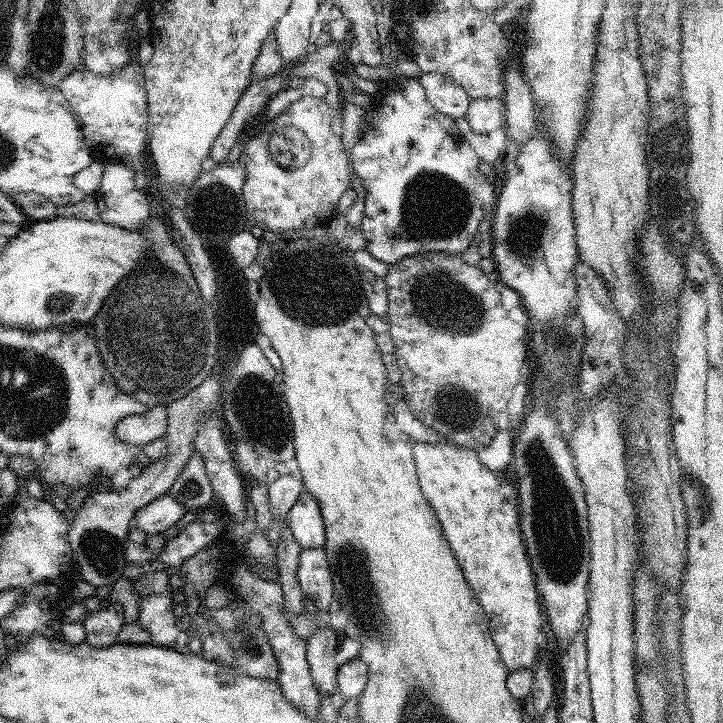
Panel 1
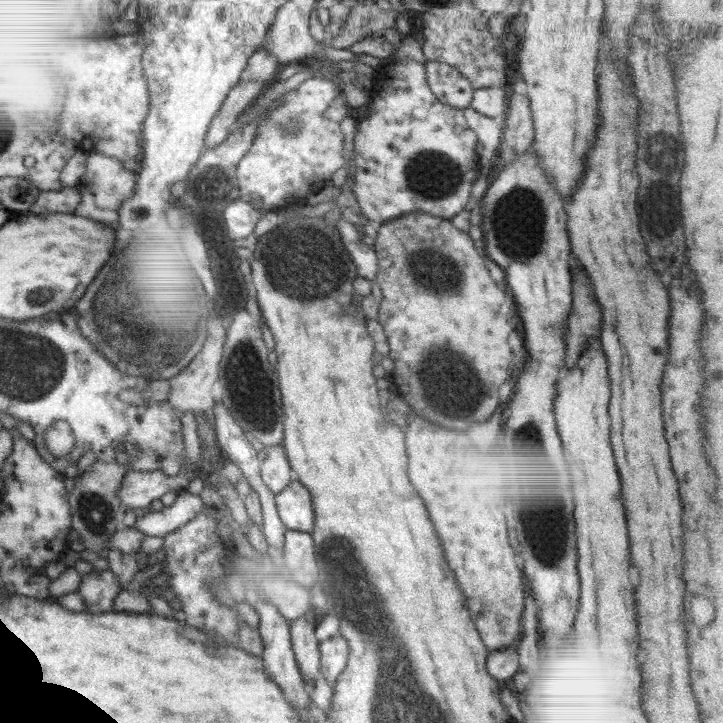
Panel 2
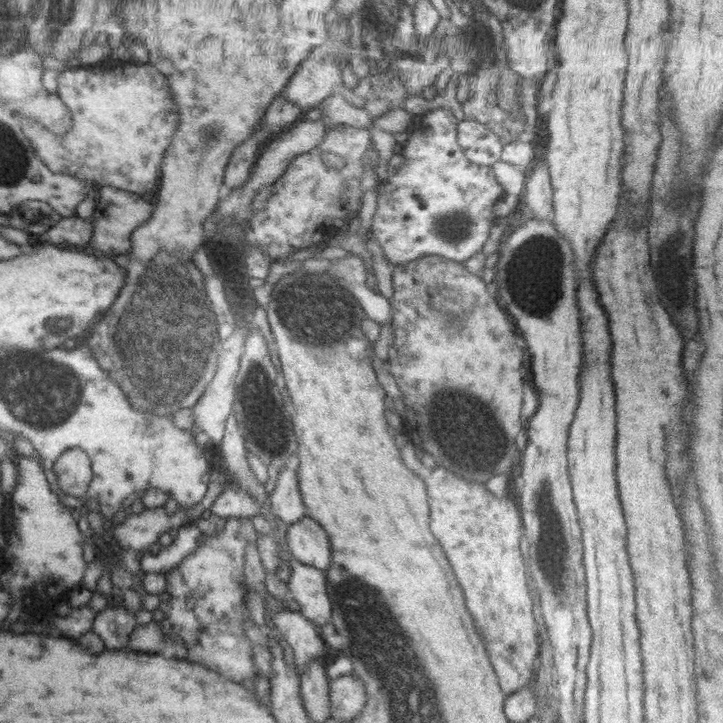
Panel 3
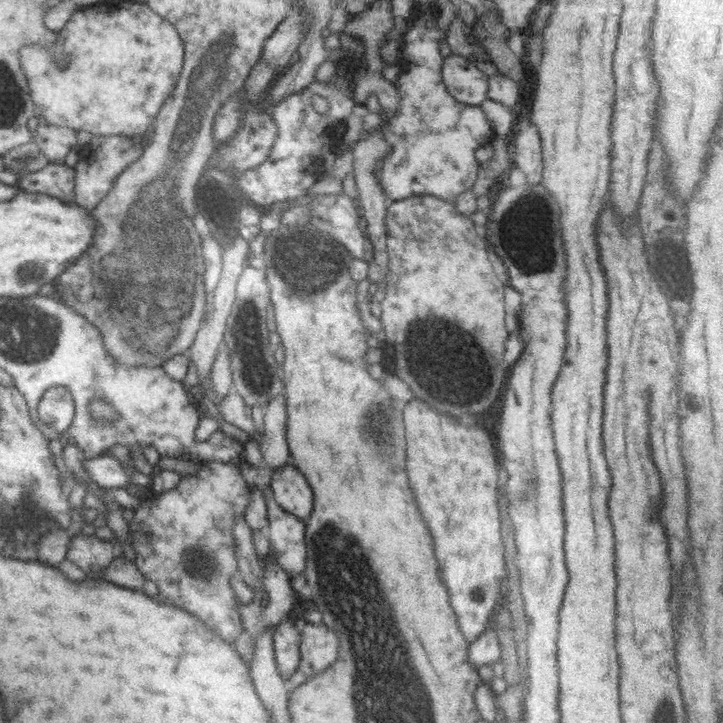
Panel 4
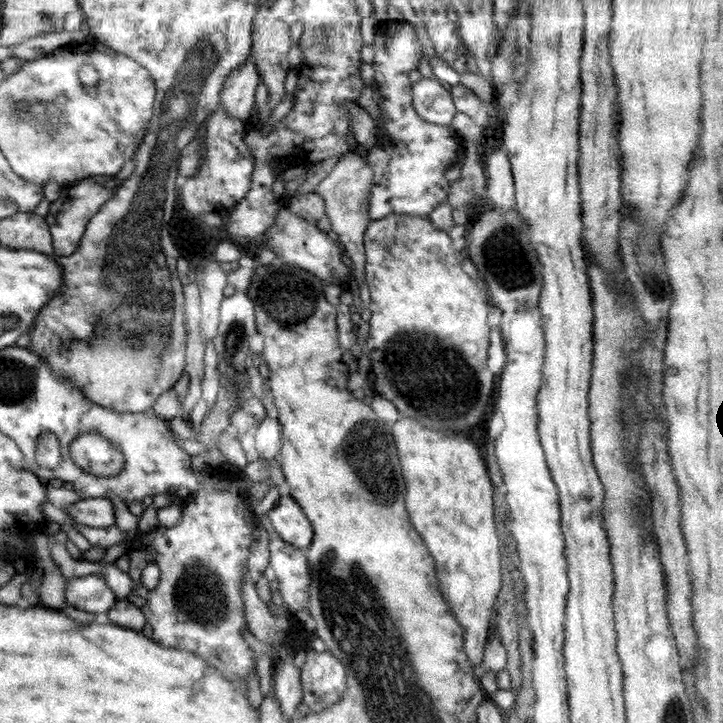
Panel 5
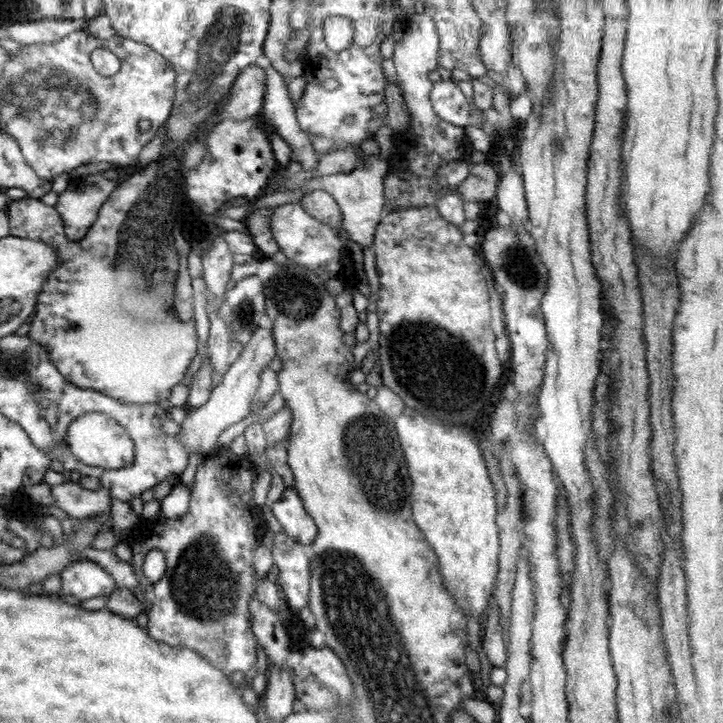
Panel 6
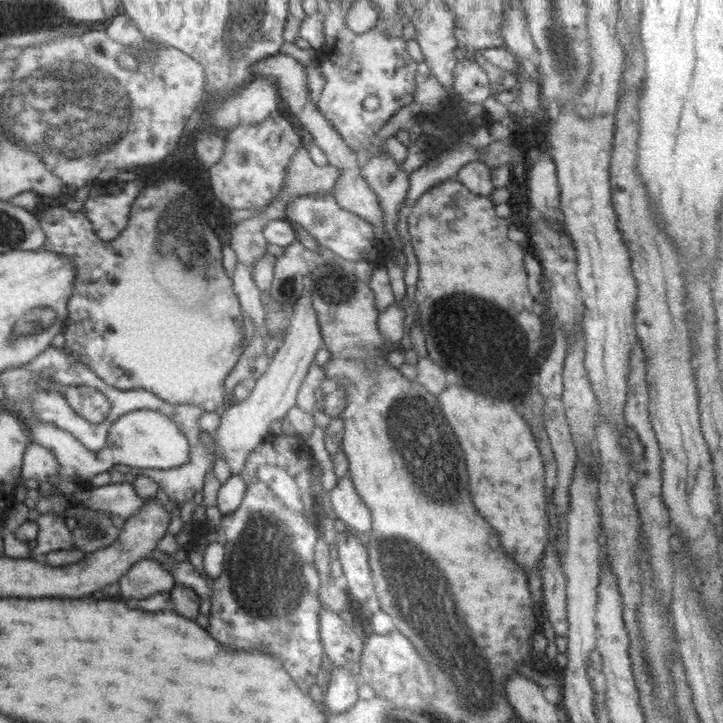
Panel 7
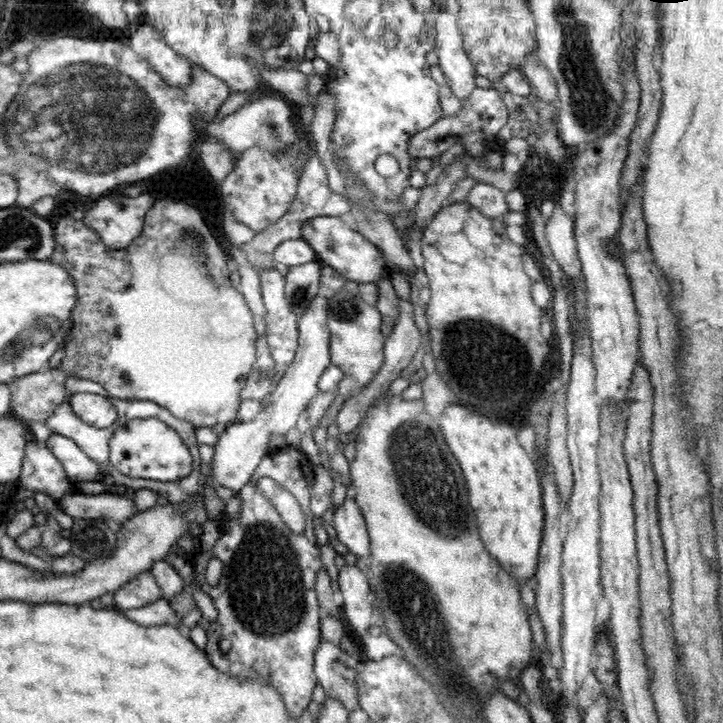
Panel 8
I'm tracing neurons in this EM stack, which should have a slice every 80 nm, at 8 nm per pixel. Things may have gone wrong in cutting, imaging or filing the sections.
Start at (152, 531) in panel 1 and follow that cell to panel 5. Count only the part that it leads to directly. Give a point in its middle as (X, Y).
(92, 513)

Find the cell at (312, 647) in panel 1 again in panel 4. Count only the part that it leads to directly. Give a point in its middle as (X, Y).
(287, 641)

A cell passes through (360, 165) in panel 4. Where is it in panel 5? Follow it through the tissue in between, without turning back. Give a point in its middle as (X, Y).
(346, 192)

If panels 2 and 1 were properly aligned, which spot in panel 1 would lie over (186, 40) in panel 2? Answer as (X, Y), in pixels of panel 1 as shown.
(189, 61)

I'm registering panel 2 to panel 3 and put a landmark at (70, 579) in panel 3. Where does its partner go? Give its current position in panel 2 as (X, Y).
(56, 539)

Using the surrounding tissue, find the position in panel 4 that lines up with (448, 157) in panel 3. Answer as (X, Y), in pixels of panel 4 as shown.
(434, 93)

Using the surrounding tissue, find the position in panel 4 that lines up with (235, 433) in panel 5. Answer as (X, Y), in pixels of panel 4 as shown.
(245, 400)

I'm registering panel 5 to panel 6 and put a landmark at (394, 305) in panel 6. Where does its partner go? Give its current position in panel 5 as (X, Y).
(385, 309)

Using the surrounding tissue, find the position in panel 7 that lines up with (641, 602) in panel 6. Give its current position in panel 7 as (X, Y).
(700, 562)

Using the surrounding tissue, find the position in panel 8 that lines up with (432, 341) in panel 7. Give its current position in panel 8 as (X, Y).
(440, 366)

